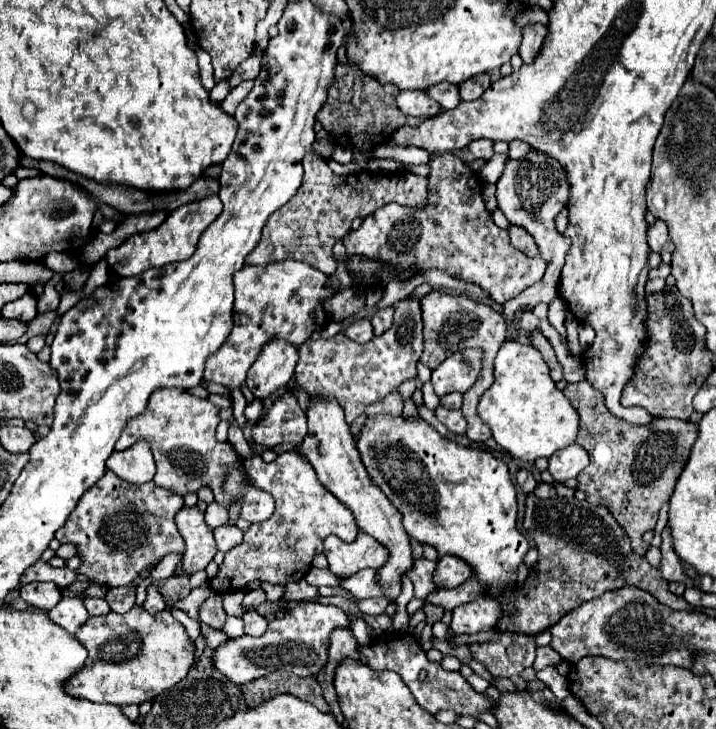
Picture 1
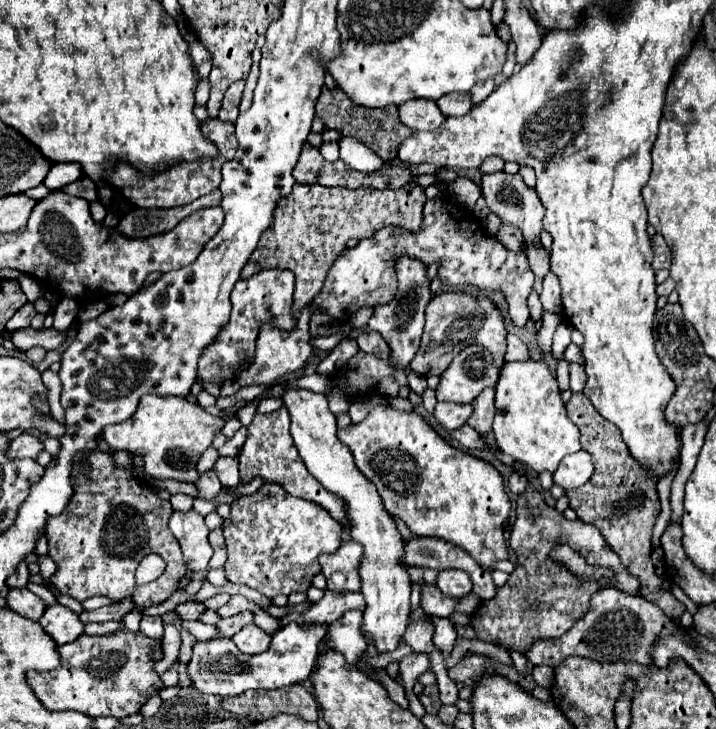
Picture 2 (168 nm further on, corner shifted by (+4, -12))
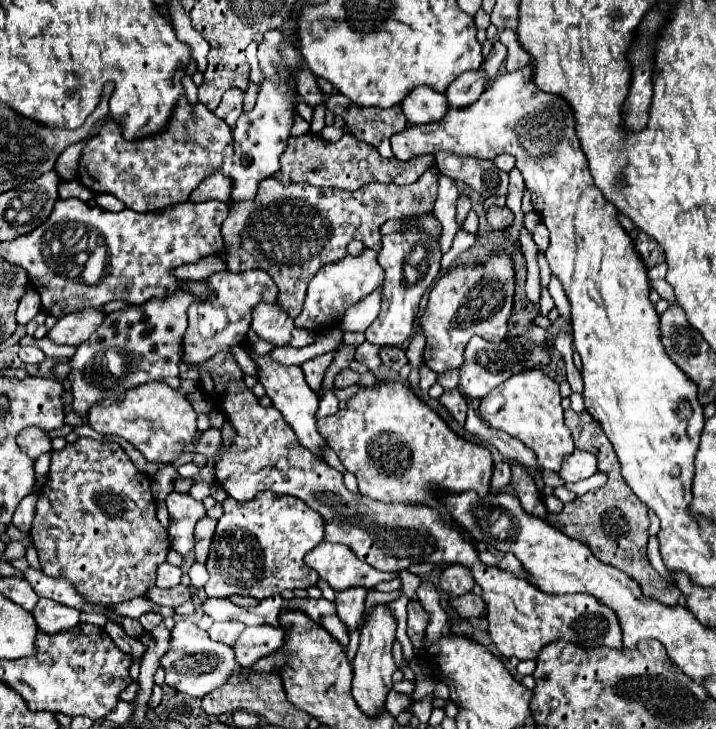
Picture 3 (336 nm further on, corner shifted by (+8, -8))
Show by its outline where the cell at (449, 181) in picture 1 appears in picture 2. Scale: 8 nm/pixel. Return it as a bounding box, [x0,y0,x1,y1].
[314,198,534,326]

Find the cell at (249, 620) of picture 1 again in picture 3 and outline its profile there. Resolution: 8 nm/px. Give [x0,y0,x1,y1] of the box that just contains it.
[234,626,286,668]

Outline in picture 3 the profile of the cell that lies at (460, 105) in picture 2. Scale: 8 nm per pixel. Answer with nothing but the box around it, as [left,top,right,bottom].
[446,68,486,108]

